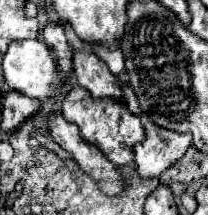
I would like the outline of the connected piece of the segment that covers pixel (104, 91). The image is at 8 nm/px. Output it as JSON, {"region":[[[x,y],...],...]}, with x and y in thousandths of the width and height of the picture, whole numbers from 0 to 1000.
{"region":[[[356,233],[356,344],[375,391],[413,409],[452,456],[587,465],[587,372],[548,353],[519,307],[442,242]]]}

